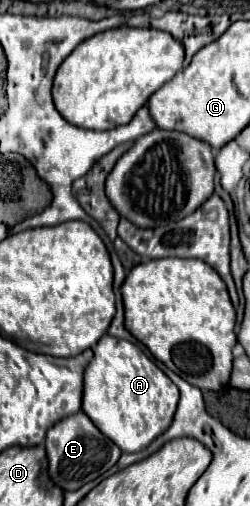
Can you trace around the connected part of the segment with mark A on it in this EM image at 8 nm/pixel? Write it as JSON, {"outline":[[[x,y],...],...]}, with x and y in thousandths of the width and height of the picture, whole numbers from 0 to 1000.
{"outline":[[[412,662],[372,690],[372,709],[332,737],[332,816],[380,844],[476,879],[500,895],[580,887],[692,832],[716,792],[716,769],[692,753],[508,670]]]}

